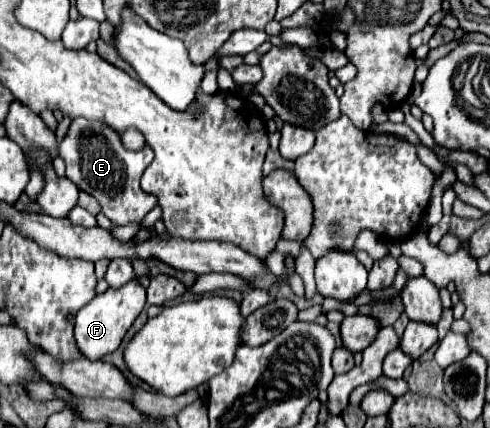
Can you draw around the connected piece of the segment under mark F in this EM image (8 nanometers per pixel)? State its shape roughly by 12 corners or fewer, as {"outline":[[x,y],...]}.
{"outline":[[139,279],[79,309],[75,345],[95,361],[121,345],[145,307]]}

